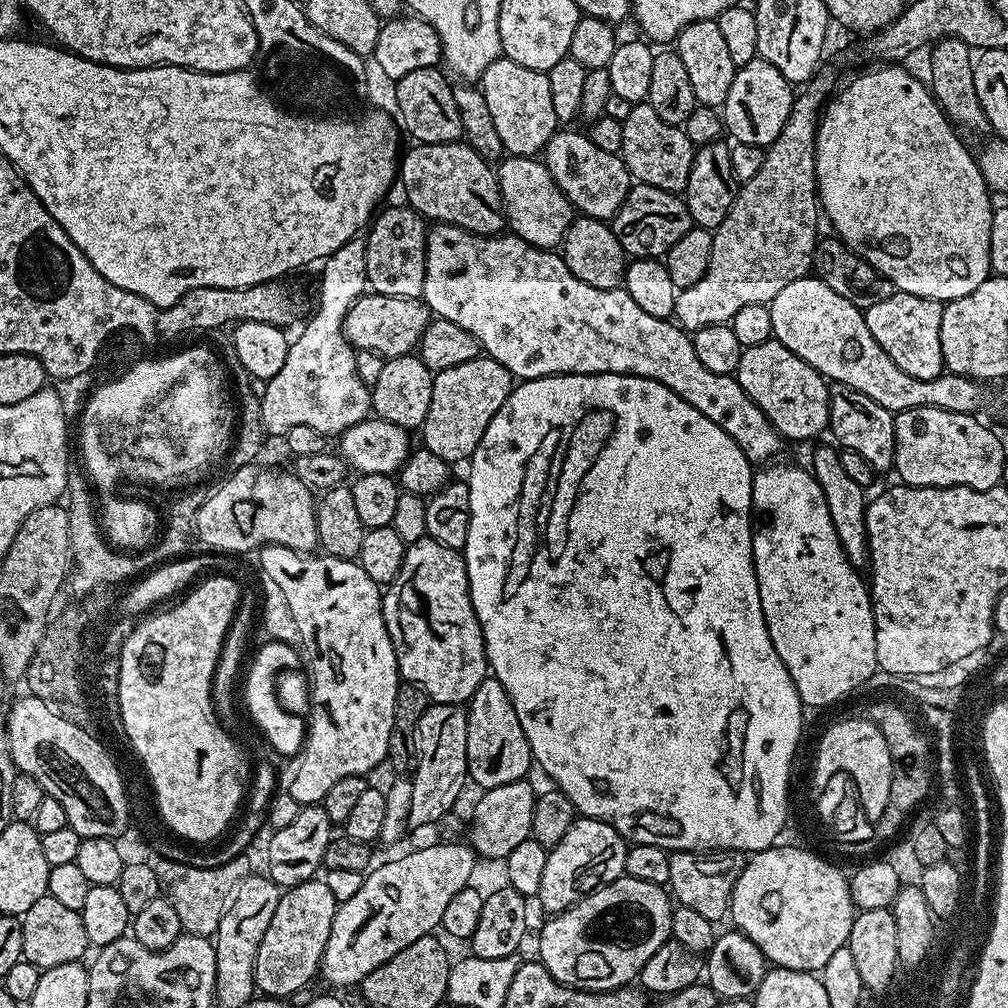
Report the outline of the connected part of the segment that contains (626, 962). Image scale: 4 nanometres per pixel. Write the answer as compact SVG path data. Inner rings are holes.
M622 875L614 882L603 884L602 887L596 888L589 896L583 896L577 904L573 904L566 911L547 917L548 921L545 922L544 929L540 932L539 963L544 964L546 970L550 970L550 974L558 982L562 982L571 988L580 988L583 992L609 992L615 988L631 985L639 977L642 966L646 966L646 961L650 958L650 954L654 954L654 950L658 950L658 946L662 946L671 937L673 909L673 901L670 899L669 893L661 885L651 884L650 882L638 882L638 878L630 878L629 876Z

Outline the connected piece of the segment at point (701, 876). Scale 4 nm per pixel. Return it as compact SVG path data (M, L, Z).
M674 852L670 855L670 878L667 887L675 903L689 907L710 921L719 922L729 915L732 891L746 863L742 852Z

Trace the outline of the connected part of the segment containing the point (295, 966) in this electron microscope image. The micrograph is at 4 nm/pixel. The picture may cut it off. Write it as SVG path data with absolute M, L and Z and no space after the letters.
M313 878L296 884L281 895L270 926L259 943L257 960L254 962L253 982L257 993L268 998L289 998L288 996L294 995L295 992L302 991L312 979L317 979L326 942L330 938L330 926L334 926L337 907L337 900L324 878Z

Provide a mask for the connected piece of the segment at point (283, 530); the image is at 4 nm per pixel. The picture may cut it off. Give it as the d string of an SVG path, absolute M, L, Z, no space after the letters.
M255 463L235 469L225 484L208 494L194 517L194 532L200 535L205 549L222 552L252 552L266 544L286 546L295 552L312 552L318 544L316 521L317 497L292 470L275 472L256 468Z

